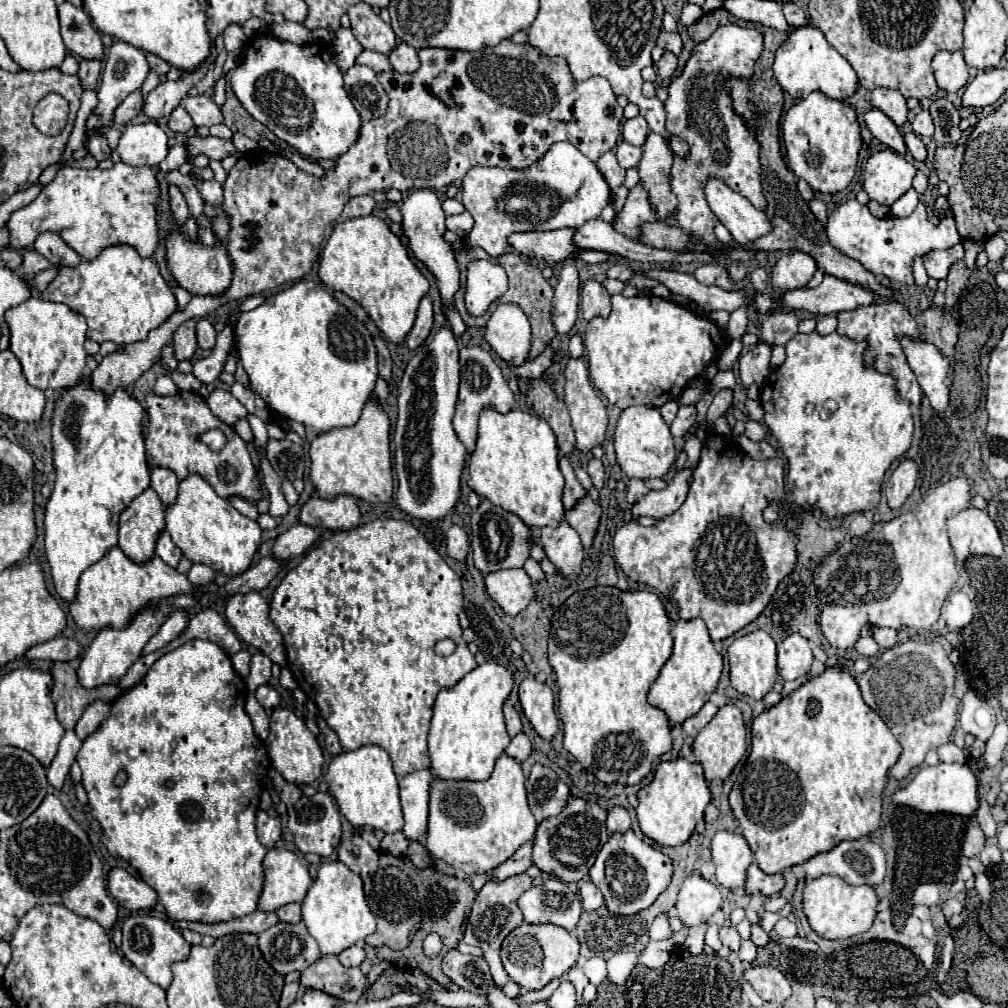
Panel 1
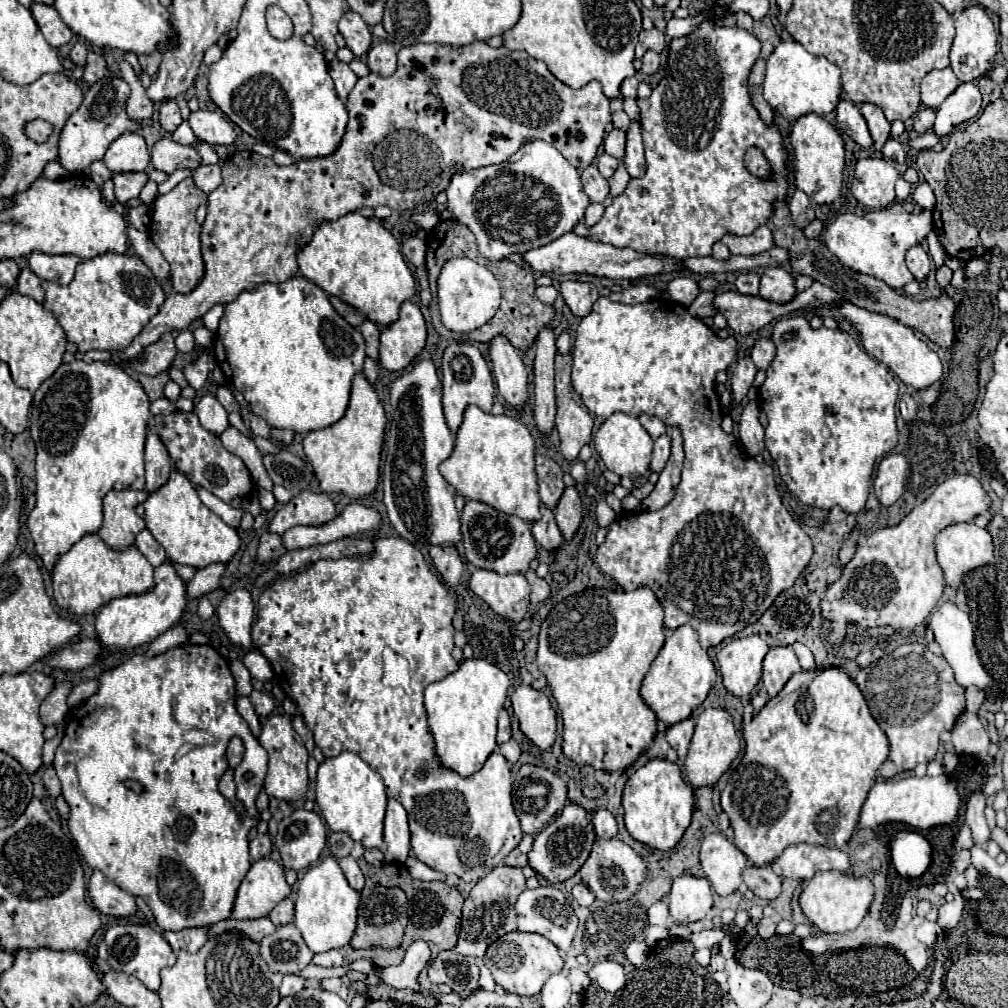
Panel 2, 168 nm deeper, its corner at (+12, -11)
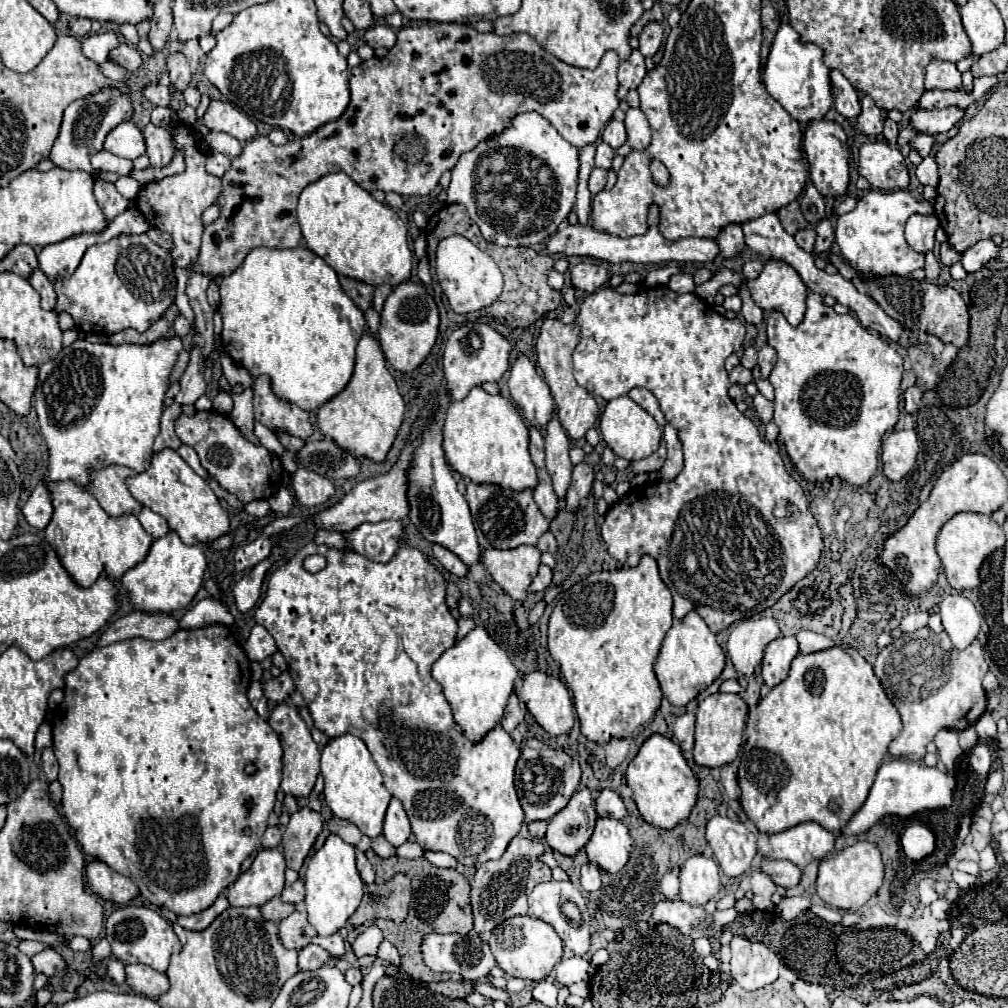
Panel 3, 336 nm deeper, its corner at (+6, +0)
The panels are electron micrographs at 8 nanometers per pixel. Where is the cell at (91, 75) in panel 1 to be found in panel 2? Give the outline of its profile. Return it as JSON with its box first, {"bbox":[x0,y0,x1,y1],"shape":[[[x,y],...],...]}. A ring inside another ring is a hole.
{"bbox":[70,41,86,65],"shape":[[[76,41],[76,43],[72,45],[72,49],[70,49],[70,59],[76,61],[76,63],[80,63],[80,65],[86,63],[86,45],[84,45],[82,41]]]}

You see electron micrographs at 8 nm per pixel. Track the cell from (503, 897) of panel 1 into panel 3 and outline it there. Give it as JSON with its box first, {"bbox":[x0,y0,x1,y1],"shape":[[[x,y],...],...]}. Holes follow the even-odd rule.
{"bbox":[472,836,552,936],"shape":[[[516,836],[500,860],[490,860],[478,866],[472,878],[472,914],[474,914],[474,934],[482,936],[492,932],[500,922],[512,916],[526,916],[528,914],[528,894],[538,882],[552,880],[550,868],[538,862],[538,854],[544,852],[544,846],[536,840]]]}

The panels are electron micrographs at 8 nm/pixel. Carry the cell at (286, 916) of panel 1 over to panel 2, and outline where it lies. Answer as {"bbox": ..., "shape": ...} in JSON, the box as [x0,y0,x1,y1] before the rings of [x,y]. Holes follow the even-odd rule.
{"bbox":[268,897,294,925],"shape":[[[286,897],[284,901],[280,901],[268,915],[272,919],[274,925],[286,925],[286,923],[292,923],[294,919],[294,899],[292,897]]]}

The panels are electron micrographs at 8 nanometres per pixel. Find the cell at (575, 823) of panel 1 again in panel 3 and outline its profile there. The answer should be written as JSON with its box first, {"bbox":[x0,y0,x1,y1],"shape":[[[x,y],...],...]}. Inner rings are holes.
{"bbox":[546,788,598,856],"shape":[[[580,788],[568,802],[566,808],[562,808],[550,822],[548,822],[548,832],[546,832],[546,842],[554,852],[560,852],[564,856],[576,856],[586,842],[594,834],[594,824],[598,820],[598,814],[594,810],[594,798],[588,788]]]}

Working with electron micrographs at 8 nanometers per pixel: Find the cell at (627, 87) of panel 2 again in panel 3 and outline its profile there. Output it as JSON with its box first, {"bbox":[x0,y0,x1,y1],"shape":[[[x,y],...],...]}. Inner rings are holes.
{"bbox":[618,50,646,90],"shape":[[[634,50],[630,54],[630,58],[620,64],[620,68],[618,68],[618,82],[620,82],[620,86],[630,90],[630,88],[638,88],[640,82],[644,80],[644,76],[646,76],[644,56],[638,50]]]}

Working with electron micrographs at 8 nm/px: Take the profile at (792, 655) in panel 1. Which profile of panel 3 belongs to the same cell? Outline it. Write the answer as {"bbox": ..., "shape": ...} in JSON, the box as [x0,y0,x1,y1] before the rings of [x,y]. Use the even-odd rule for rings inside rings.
{"bbox":[762,636,798,688],"shape":[[[780,636],[766,646],[762,660],[762,680],[768,688],[774,688],[788,676],[790,664],[796,658],[796,654],[798,654],[796,636]]]}

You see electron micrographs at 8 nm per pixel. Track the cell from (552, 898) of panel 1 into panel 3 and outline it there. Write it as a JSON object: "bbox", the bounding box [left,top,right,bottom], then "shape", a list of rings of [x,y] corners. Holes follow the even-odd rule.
{"bbox":[528,880,592,956],"shape":[[[556,880],[542,882],[542,884],[538,884],[532,890],[528,904],[530,904],[528,916],[548,922],[558,932],[558,936],[562,938],[564,946],[568,946],[578,956],[586,956],[588,954],[588,950],[590,950],[590,934],[592,934],[592,918],[588,914],[586,900],[584,900],[584,896],[582,896],[578,886],[574,886],[570,880],[564,880],[564,882],[556,882]]]}

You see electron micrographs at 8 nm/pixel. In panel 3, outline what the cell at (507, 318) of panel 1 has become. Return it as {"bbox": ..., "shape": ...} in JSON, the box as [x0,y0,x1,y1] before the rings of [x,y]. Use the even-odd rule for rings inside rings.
{"bbox":[508,354,554,432],"shape":[[[524,354],[516,356],[514,364],[510,366],[508,388],[510,388],[512,400],[520,406],[526,422],[544,432],[544,428],[552,416],[554,398],[550,394],[548,384],[538,376],[538,372],[536,372],[534,364],[528,360],[528,356],[524,356]]]}

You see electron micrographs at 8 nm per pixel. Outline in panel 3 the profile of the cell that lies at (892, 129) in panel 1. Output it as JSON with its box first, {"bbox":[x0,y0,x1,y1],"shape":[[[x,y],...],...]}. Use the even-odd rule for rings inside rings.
{"bbox":[830,70,860,120],"shape":[[[832,70],[830,72],[830,80],[832,80],[832,94],[834,94],[834,106],[836,110],[850,120],[858,118],[858,110],[860,110],[860,98],[858,92],[854,90],[854,86],[844,78],[842,72]]]}

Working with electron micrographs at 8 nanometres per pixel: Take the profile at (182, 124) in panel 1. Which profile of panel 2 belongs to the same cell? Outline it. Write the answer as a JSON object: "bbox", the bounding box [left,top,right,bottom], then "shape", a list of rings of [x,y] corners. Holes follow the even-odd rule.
{"bbox":[158,99,182,133],"shape":[[[166,99],[166,101],[162,101],[158,113],[160,113],[160,125],[162,125],[168,133],[172,133],[172,131],[182,123],[180,107],[178,107],[176,99]]]}

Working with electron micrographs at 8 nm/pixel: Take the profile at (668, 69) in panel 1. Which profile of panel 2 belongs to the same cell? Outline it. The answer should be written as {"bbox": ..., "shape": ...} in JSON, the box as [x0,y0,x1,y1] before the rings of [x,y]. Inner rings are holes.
{"bbox":[642,51,660,75],"shape":[[[646,51],[644,57],[642,57],[642,73],[646,75],[654,75],[654,71],[658,69],[660,65],[660,57],[656,51]]]}

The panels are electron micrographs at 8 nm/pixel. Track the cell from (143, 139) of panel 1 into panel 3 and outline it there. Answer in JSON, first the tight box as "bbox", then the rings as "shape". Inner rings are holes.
{"bbox":[104,122,146,160],"shape":[[[134,122],[118,124],[104,142],[104,148],[116,156],[134,160],[146,154],[146,140],[142,138],[142,130]]]}

